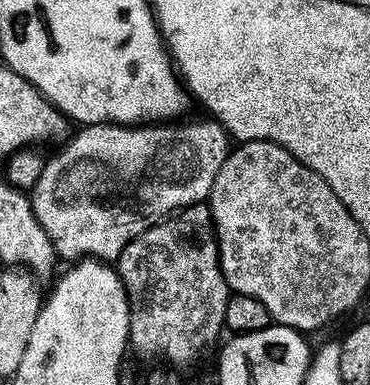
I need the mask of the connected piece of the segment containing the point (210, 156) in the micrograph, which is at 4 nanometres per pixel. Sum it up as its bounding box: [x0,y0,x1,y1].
[30,117,230,259]

